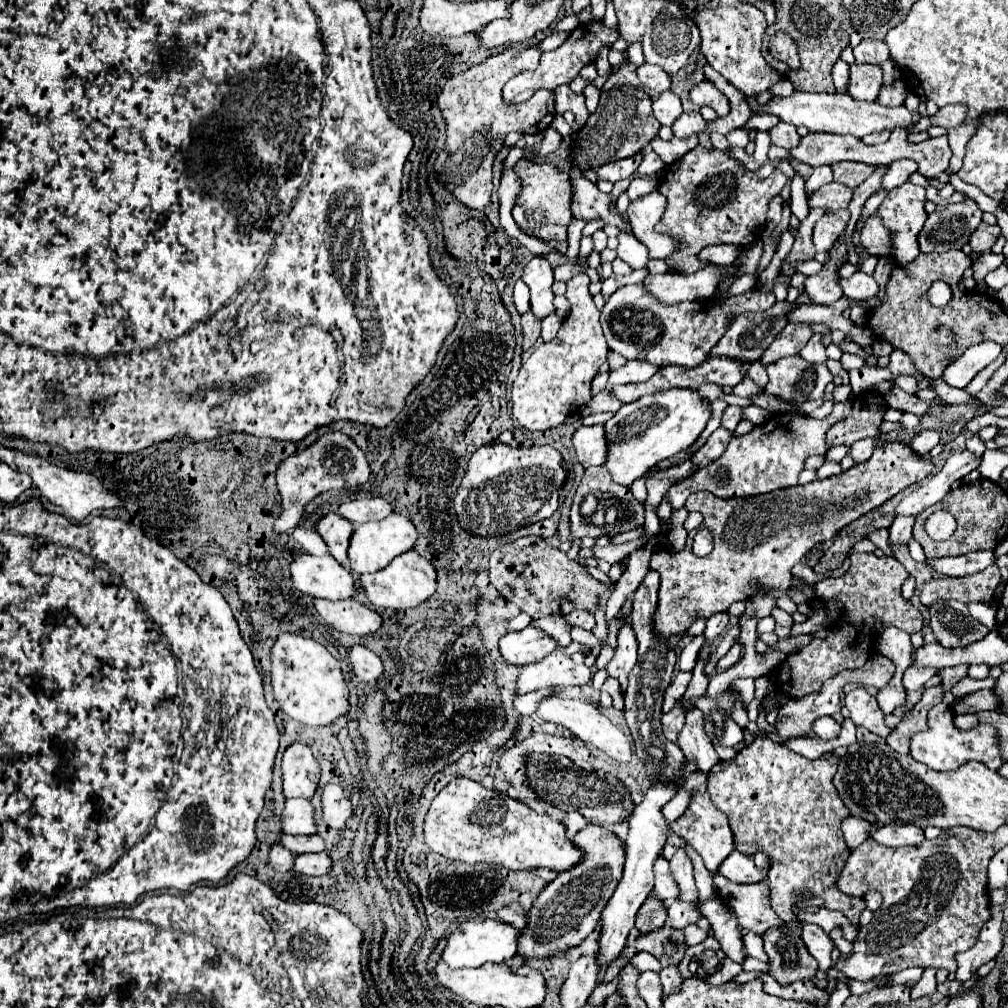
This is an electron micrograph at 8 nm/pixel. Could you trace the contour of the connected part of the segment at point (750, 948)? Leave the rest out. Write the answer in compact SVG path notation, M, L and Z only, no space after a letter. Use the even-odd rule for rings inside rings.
M748 931L748 933L744 933L742 941L744 941L744 949L746 949L748 955L752 955L752 957L756 957L756 959L760 959L760 961L768 961L768 955L764 953L762 937L760 937L760 935Z

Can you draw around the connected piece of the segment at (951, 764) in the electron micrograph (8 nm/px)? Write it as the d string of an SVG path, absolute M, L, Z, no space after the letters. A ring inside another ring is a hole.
M946 703L934 705L932 711L928 711L928 731L916 733L912 737L910 755L916 761L926 763L930 769L936 769L936 771L958 769L962 763L966 763L970 759L982 761L984 765L988 765L992 769L998 769L1004 763L1000 759L1000 749L996 745L996 731L990 725L978 725L976 729L960 731L954 727L952 719L954 719L954 713L952 713L950 705L946 705Z

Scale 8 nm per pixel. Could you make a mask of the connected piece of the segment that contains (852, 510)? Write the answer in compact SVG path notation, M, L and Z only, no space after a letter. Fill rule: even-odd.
M892 441L876 445L866 463L824 481L742 499L716 499L716 495L708 491L692 493L686 499L686 509L698 509L704 515L702 525L688 533L682 551L656 549L652 553L652 569L656 569L662 579L654 615L654 635L668 641L686 631L698 617L708 619L710 615L728 611L736 601L750 599L756 593L750 581L786 591L792 583L790 569L804 559L816 543L832 539L852 521L936 471L936 465L916 455L910 445ZM704 527L714 535L714 551L708 557L696 557L690 545L697 529Z

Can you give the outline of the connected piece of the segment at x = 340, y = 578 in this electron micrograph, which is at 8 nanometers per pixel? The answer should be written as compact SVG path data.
M294 555L290 563L294 589L322 599L348 599L352 597L354 579L348 569L344 569L332 555Z

